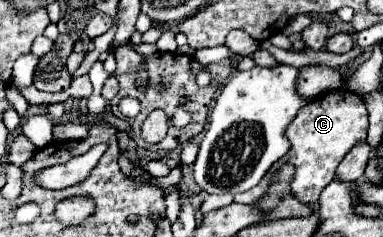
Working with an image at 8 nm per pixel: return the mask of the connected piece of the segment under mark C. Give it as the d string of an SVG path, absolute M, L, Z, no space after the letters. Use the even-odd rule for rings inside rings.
M335 89L325 93L319 99L313 99L305 105L305 109L299 111L299 115L293 119L293 123L287 127L287 137L293 145L293 149L285 155L285 159L279 161L279 165L273 165L273 169L261 179L261 183L245 193L235 195L235 203L253 205L267 193L269 185L273 183L273 175L281 169L281 165L291 163L295 167L295 175L291 181L291 193L301 201L317 201L319 193L331 183L333 173L337 165L343 161L343 157L361 141L367 139L367 107L361 95L349 91L349 89Z

